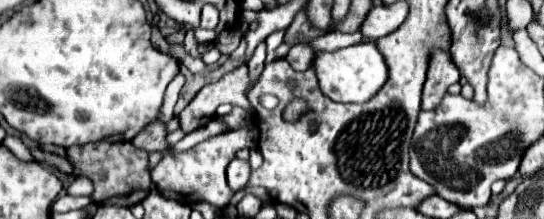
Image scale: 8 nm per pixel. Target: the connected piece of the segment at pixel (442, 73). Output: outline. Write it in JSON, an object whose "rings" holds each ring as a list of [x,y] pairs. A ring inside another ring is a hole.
{"rings":[[[434,48],[430,54],[428,76],[424,84],[422,110],[434,110],[436,106],[440,106],[444,94],[448,92],[448,86],[456,84],[458,80],[460,80],[460,72],[450,60],[450,54],[442,48]]]}

